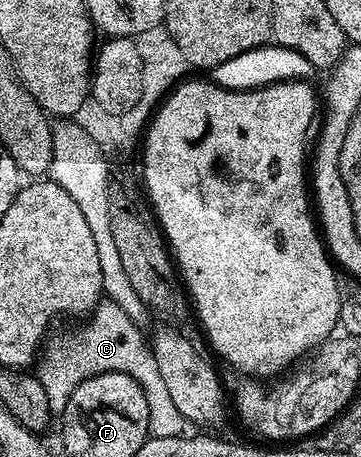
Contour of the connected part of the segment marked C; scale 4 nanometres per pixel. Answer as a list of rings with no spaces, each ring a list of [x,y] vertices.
[[[109,300],[99,301],[89,315],[88,321],[90,323],[83,330],[76,331],[71,338],[62,338],[59,342],[52,343],[50,347],[47,345],[37,359],[36,377],[48,396],[51,411],[62,411],[66,407],[66,401],[70,399],[70,394],[80,384],[84,384],[84,380],[104,372],[124,372],[132,376],[136,384],[140,384],[144,400],[148,400],[150,437],[181,435],[185,431],[182,429],[187,429],[188,423],[184,416],[180,416],[168,387],[164,385],[160,368],[156,368],[156,360],[147,339],[145,337],[142,339],[143,327],[136,325],[126,315],[124,308],[120,308],[120,304]]]

